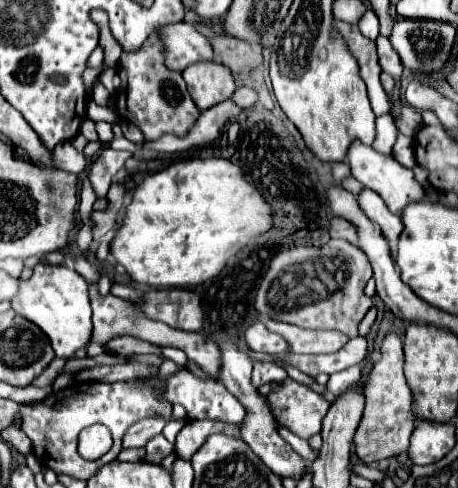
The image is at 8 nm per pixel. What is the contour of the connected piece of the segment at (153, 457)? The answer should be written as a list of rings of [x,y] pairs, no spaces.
[[[163,434],[155,436],[153,440],[149,440],[145,448],[147,448],[145,462],[149,462],[149,464],[161,464],[165,456],[173,454],[173,444],[169,440],[165,440]]]

